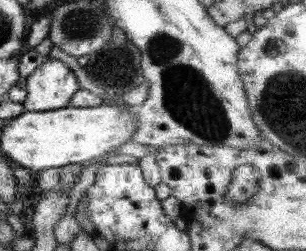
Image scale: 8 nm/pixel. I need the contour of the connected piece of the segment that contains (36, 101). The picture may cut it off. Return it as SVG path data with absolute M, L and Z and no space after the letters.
M50 57L27 77L25 87L27 95L22 104L30 112L63 109L80 88L69 65Z

